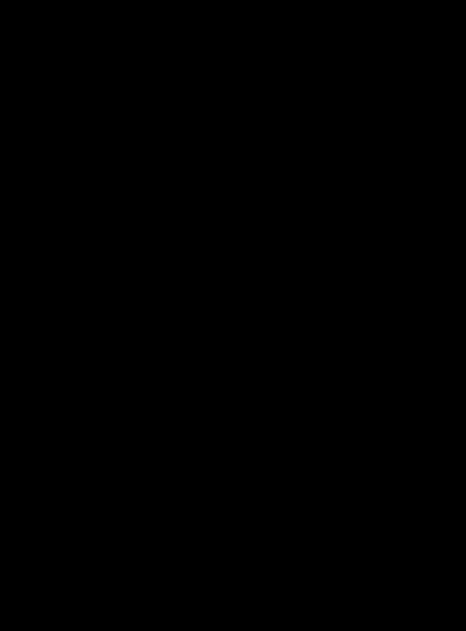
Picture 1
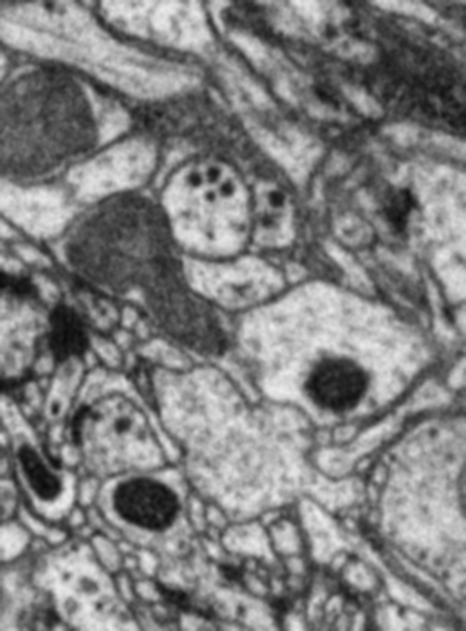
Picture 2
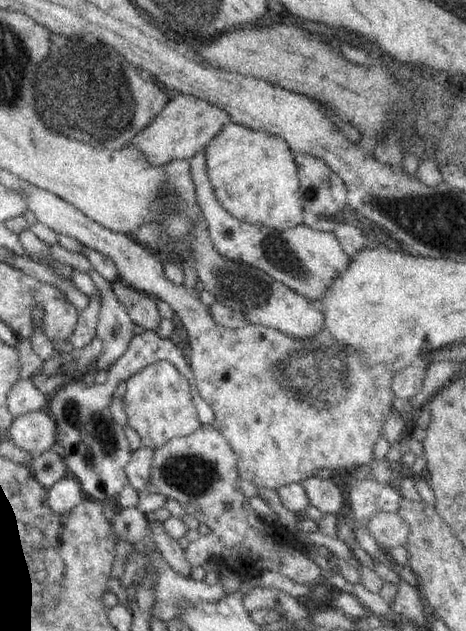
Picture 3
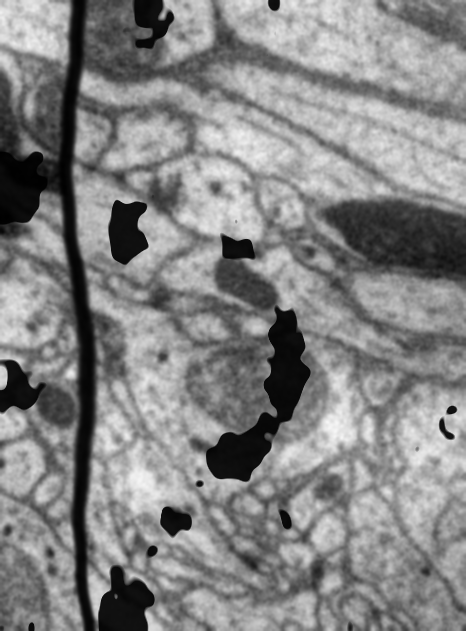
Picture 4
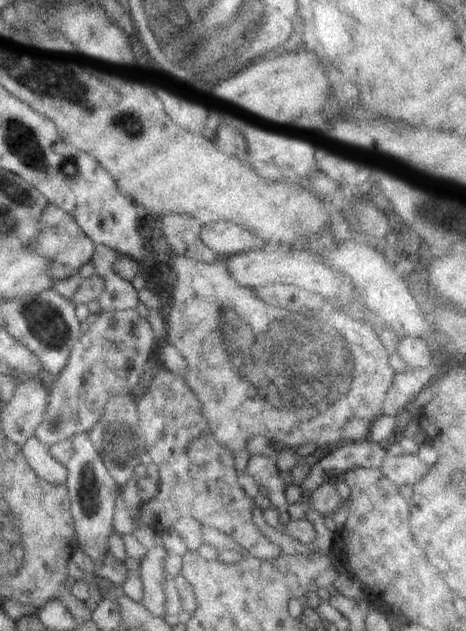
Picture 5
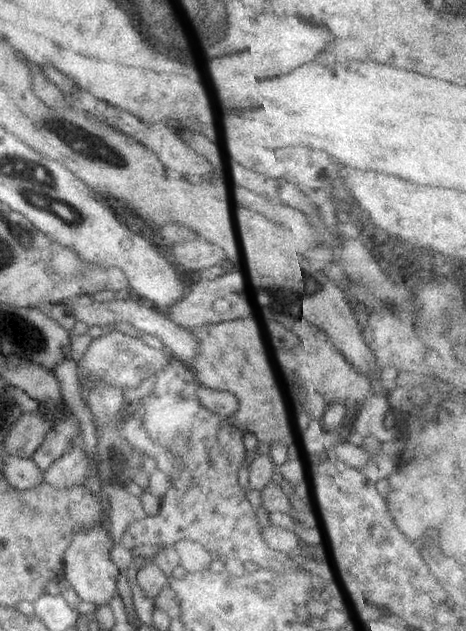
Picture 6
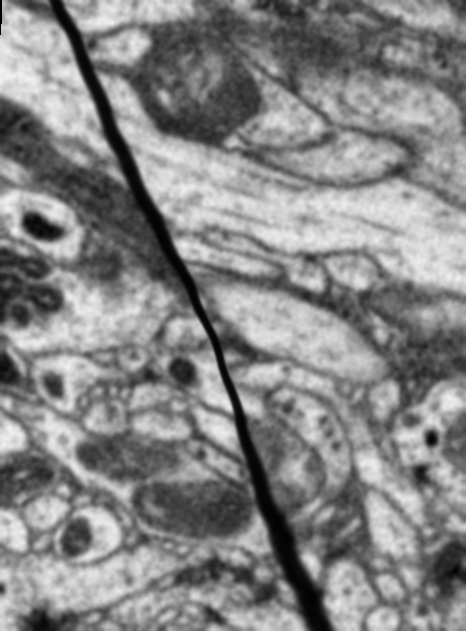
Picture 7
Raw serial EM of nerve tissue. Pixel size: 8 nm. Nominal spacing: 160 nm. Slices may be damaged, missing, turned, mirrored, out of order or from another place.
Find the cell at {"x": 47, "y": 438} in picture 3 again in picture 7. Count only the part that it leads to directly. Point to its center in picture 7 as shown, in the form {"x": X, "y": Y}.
{"x": 43, "y": 515}

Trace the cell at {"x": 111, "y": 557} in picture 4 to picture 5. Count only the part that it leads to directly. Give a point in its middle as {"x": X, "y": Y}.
{"x": 118, "y": 438}

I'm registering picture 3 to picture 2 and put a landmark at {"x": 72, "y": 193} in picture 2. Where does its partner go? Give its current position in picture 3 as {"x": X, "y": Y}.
{"x": 103, "y": 164}

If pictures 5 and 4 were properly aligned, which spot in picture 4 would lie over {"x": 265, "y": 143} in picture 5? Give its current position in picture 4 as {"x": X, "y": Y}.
{"x": 209, "y": 188}

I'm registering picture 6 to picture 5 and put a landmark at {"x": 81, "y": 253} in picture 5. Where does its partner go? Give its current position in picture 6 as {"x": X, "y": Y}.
{"x": 66, "y": 278}

